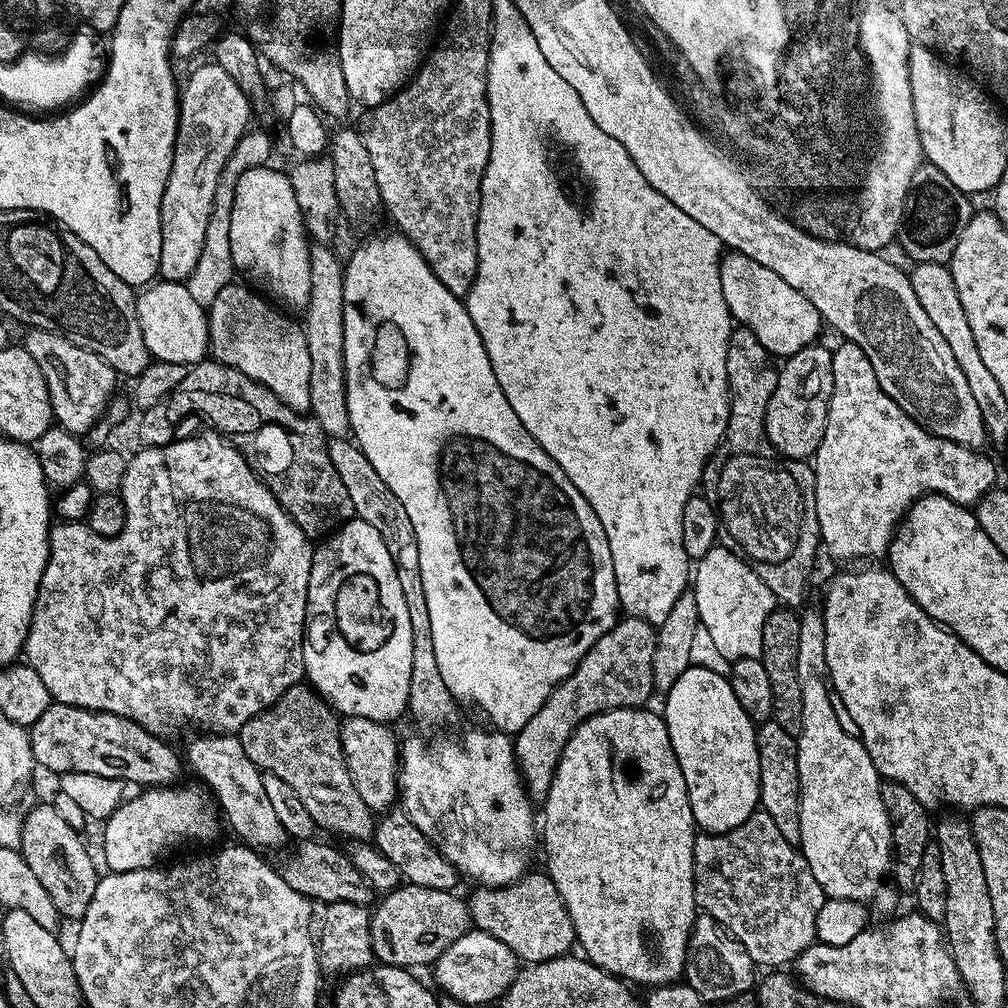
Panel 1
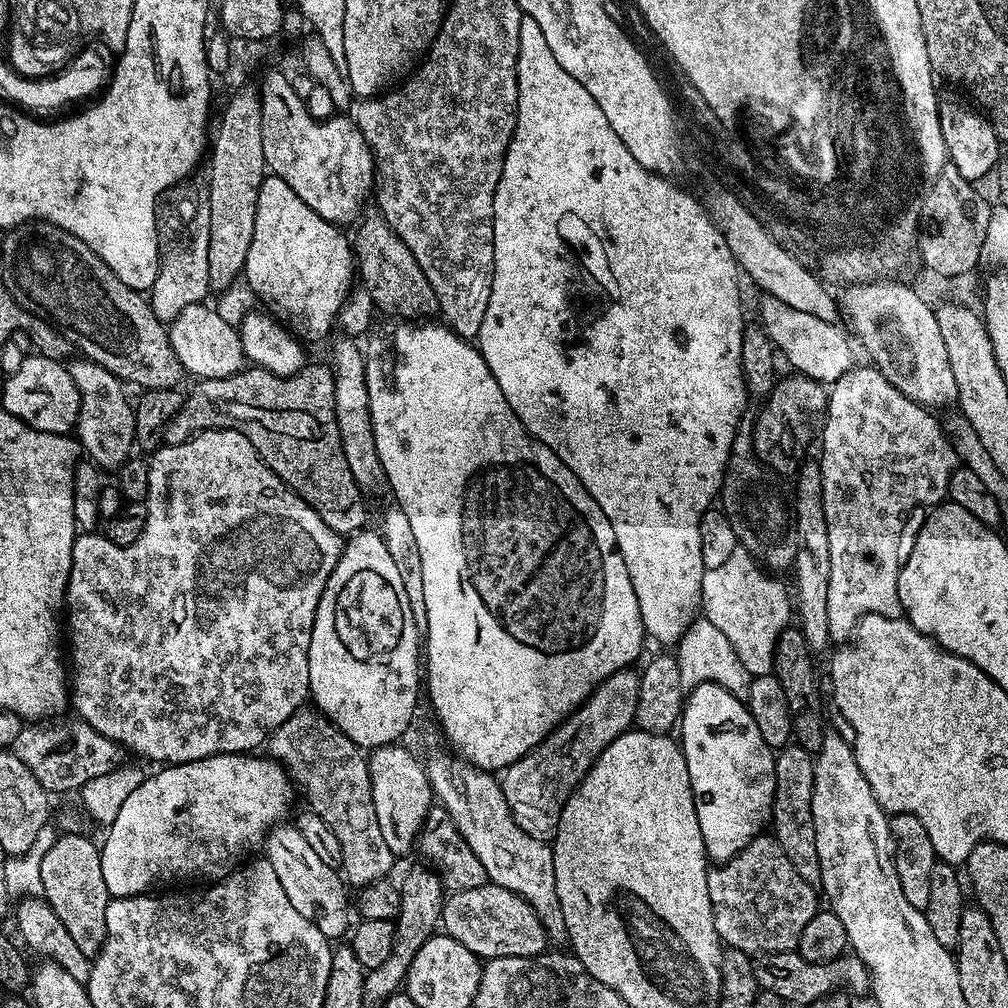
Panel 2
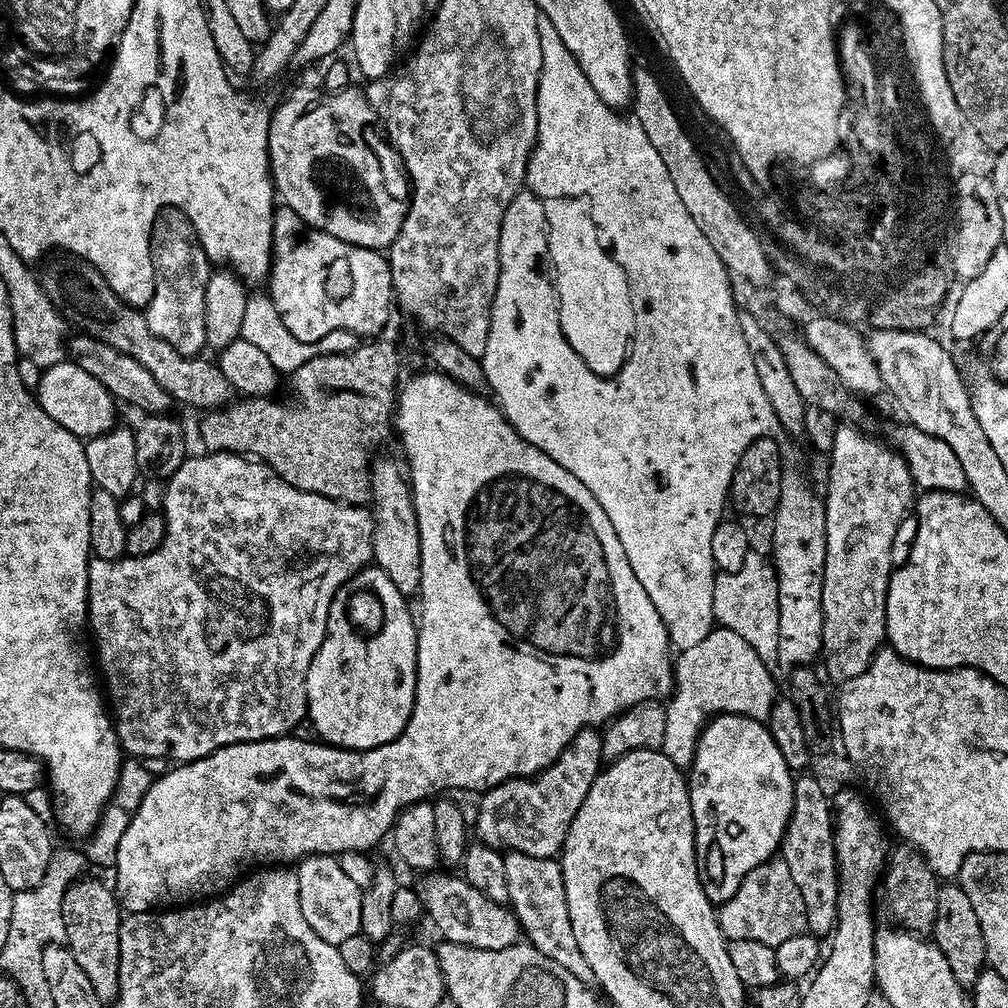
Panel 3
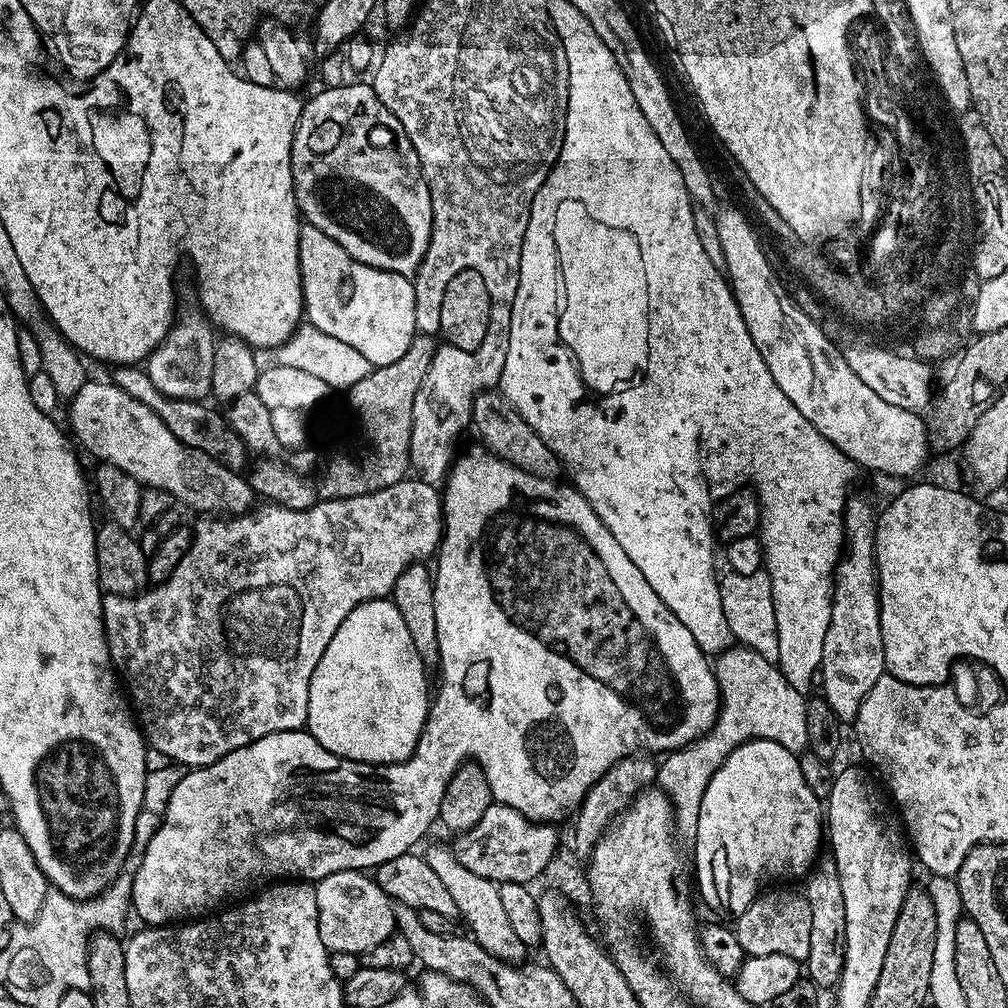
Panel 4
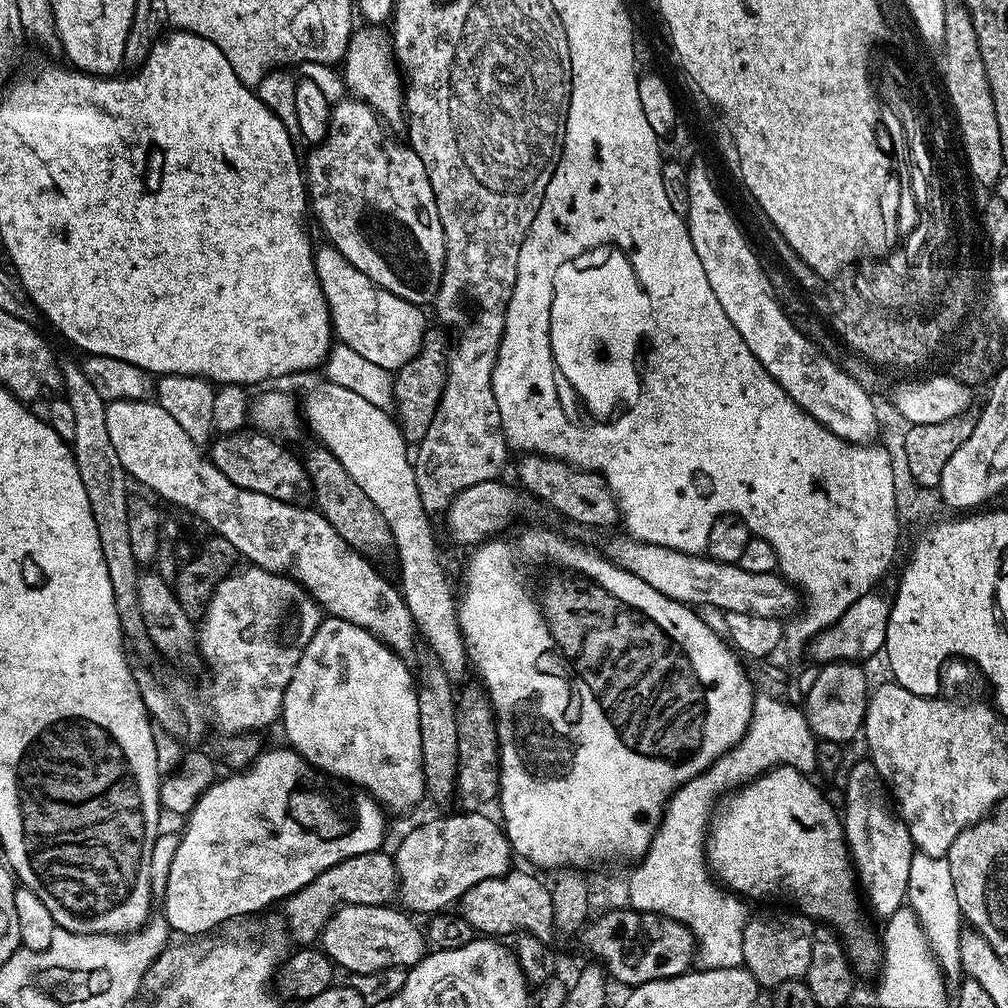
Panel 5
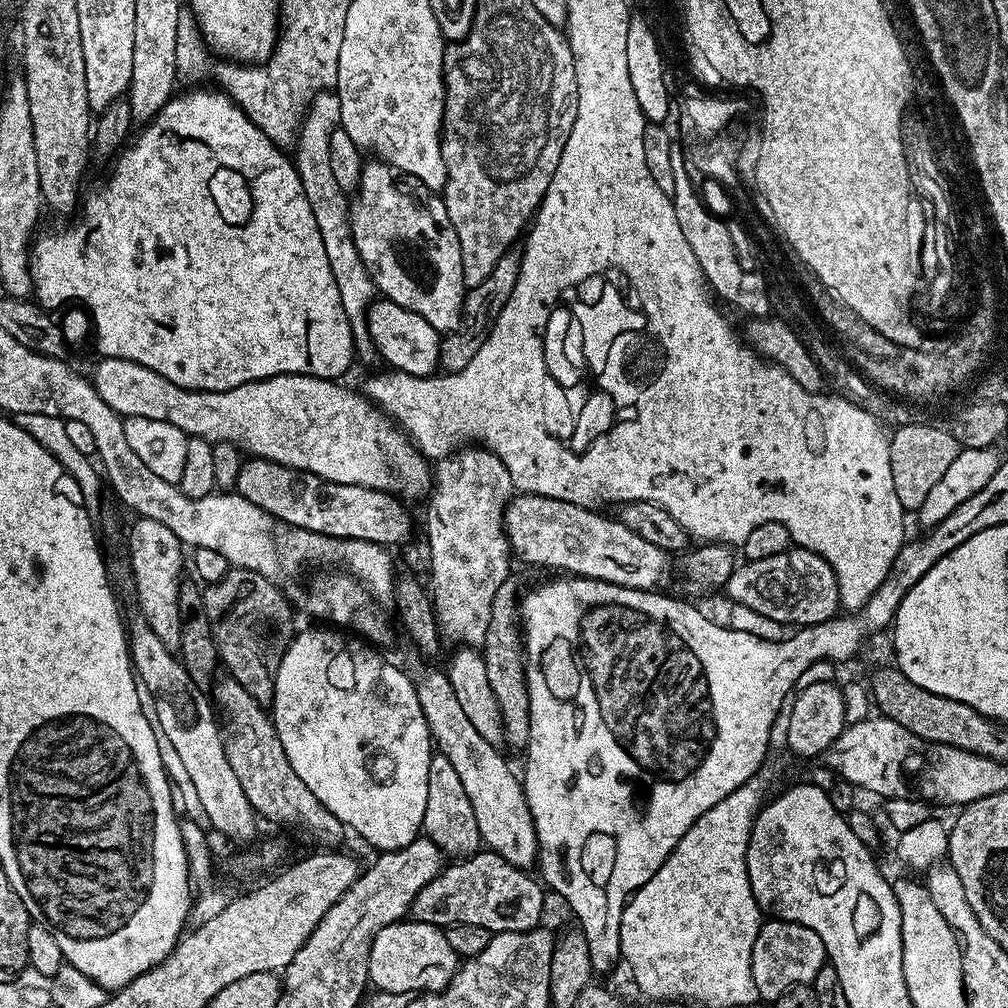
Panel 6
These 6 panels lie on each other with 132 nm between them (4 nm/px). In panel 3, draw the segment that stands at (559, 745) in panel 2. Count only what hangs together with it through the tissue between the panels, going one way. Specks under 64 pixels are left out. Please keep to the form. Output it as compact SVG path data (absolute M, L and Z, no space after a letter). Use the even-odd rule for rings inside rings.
M595 727L582 728L569 744L568 749L562 753L550 767L544 769L535 778L521 778L507 780L505 784L499 784L488 789L479 797L480 813L474 820L474 832L478 835L479 843L488 844L489 847L508 852L521 852L538 858L552 858L563 849L564 839L570 830L570 822L574 822L574 814L586 802L586 794L590 786L596 781L596 777L602 771L602 735Z

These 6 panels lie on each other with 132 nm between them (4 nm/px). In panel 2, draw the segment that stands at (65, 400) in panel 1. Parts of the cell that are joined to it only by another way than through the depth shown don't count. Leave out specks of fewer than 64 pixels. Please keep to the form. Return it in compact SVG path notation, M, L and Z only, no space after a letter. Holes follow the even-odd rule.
M76 358L67 365L70 378L78 386L80 395L80 413L74 429L79 447L86 451L87 459L101 470L118 470L133 455L136 444L136 427L134 426L134 404L124 391L125 385L110 370L101 364L95 364L87 358Z

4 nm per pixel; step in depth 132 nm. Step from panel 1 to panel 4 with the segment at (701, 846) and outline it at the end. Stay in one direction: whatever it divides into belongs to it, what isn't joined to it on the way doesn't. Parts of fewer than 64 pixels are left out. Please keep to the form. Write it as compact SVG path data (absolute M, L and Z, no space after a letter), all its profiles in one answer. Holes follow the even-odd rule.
M761 891L746 911L734 920L734 931L738 938L738 946L742 946L745 957L762 954L786 954L786 958L794 958L797 962L807 961L810 952L810 908L801 893Z

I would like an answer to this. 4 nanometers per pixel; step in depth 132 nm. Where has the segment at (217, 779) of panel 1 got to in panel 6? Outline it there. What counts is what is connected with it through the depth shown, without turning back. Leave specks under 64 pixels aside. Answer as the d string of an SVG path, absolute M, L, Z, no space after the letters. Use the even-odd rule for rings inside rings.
M405 918L378 930L372 937L368 954L368 978L371 987L381 992L443 992L461 963L461 957L450 950L450 942L446 942L446 934L439 924Z

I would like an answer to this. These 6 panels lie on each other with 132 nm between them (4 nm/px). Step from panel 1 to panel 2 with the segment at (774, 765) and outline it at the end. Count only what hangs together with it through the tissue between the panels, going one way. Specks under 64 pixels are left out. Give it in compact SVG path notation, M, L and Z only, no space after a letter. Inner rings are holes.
M795 742L779 749L775 757L776 789L770 828L776 841L782 846L782 850L786 850L786 858L790 858L792 865L797 868L798 874L806 882L816 886L820 882L820 863L818 862L818 846L814 838L814 814L812 813L816 762L813 753L807 752Z

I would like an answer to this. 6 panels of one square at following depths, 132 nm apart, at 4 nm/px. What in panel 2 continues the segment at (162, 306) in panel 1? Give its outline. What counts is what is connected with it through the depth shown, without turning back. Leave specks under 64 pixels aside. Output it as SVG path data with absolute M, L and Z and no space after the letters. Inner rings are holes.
M201 302L194 306L186 306L178 318L170 322L168 337L174 354L178 354L180 367L185 373L188 372L192 378L209 380L210 378L226 378L239 372L246 367L246 357L242 350L240 333L237 325L226 322L216 313L215 307Z

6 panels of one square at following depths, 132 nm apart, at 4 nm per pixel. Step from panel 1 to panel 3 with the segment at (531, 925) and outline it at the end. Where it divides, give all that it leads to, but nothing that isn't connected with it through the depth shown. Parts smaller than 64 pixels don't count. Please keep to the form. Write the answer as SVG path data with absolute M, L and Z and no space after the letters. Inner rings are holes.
M436 874L425 875L428 877L418 884L418 891L427 919L432 919L433 926L441 932L444 940L462 946L474 946L478 950L502 950L521 939L522 929L511 907L490 902L486 894L474 890L474 886L470 886L459 875L432 875Z

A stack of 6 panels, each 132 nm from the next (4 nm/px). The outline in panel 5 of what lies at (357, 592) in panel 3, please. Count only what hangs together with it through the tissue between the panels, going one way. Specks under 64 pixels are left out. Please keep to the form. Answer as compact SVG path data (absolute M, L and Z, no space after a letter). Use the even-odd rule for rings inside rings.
M339 618L321 619L314 638L310 638L310 642L294 670L294 678L290 678L290 686L286 686L282 713L284 736L288 739L285 741L307 764L312 764L337 781L347 782L349 785L367 792L368 795L376 797L377 801L383 802L385 805L392 804L392 808L396 812L404 812L407 808L414 807L420 799L423 801L426 796L424 771L422 770L422 734L418 726L418 698L416 697L418 688L415 683L412 685L412 672L404 664L407 664L405 657L393 652L380 637L372 632L367 632L362 626Z

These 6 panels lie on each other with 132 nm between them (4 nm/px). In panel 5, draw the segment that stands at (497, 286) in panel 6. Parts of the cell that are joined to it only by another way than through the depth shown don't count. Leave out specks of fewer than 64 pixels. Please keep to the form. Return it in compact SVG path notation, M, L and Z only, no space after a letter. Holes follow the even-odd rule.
M432 330L425 331L424 344L402 366L394 376L392 394L394 397L394 416L400 425L400 433L409 445L419 444L420 439L430 430L430 422L436 413L436 407L440 405L440 398L446 386L446 374L448 373L448 358L450 344L443 340L438 333Z

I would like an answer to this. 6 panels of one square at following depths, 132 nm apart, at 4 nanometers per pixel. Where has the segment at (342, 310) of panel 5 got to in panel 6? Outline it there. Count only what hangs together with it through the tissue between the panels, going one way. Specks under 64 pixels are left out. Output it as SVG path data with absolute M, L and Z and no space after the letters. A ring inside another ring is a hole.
M376 298L372 300L370 305L368 324L373 346L376 347L379 359L385 360L388 363L385 365L389 369L415 376L430 376L437 371L442 336L441 333L434 330L434 326L430 326L430 322L426 322L426 318L414 314L414 310L406 310L402 306L398 306L393 300Z

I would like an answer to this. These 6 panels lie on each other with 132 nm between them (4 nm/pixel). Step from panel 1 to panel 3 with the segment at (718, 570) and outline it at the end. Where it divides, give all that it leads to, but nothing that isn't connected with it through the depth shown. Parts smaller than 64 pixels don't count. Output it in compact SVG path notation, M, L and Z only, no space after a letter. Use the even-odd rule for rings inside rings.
M749 550L739 570L720 572L714 582L715 623L726 630L734 630L754 649L754 654L769 666L778 661L778 578L769 557Z

